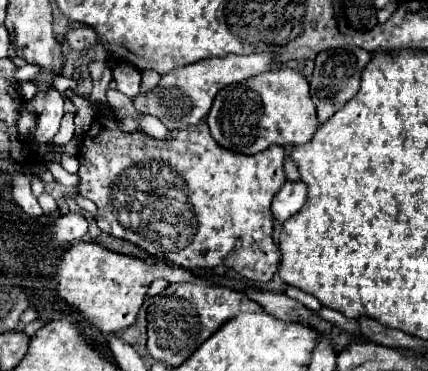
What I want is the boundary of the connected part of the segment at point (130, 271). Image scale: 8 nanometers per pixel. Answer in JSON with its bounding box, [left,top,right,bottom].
[52,243,194,333]

